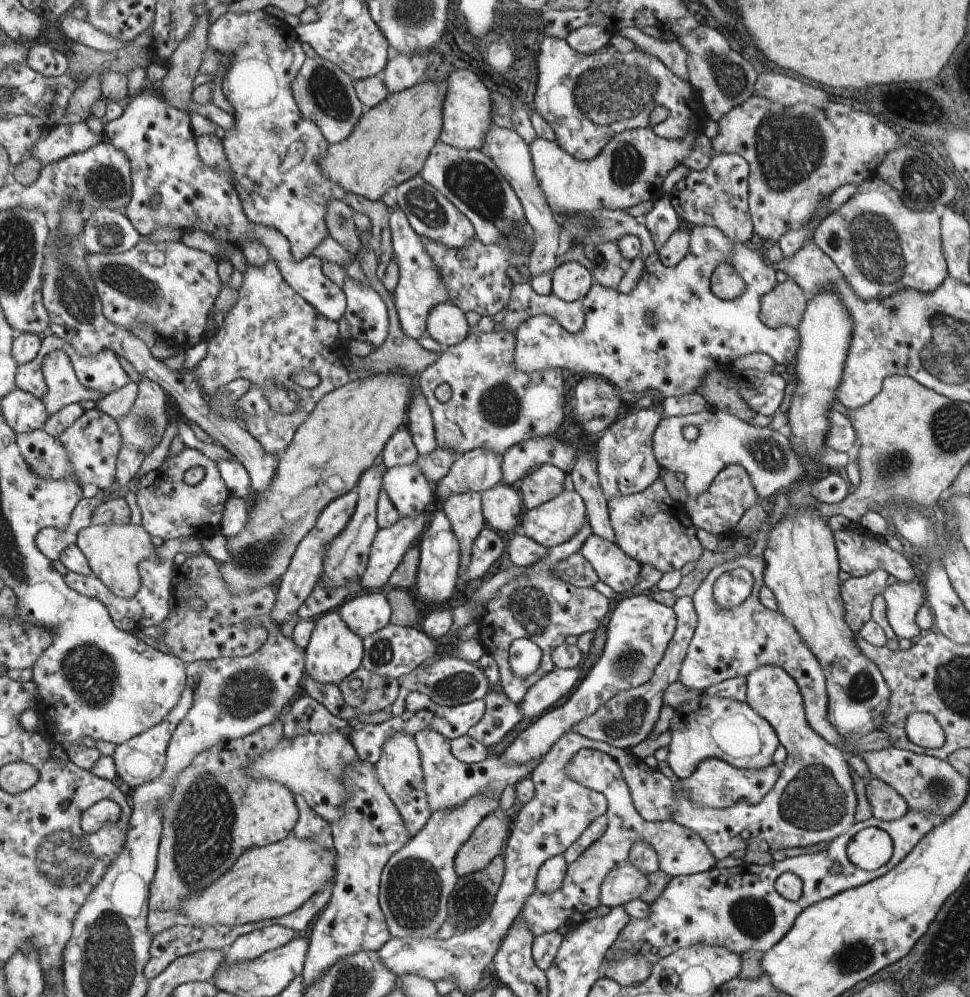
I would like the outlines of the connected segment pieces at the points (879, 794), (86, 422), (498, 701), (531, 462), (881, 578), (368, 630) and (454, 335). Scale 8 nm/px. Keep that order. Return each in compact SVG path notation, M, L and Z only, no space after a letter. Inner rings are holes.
M871 776L867 782L866 792L873 816L878 820L893 821L902 818L909 808L904 798L878 777Z
M98 408L82 416L58 438L69 452L74 478L84 484L96 484L101 491L110 490L117 480L117 454L121 448L121 431L113 416L105 415Z
M496 687L483 698L485 716L469 730L468 735L486 746L498 744L523 719L520 709L500 688Z
M554 435L521 442L501 455L501 482L507 485L516 484L528 474L529 468L544 463L561 467L566 474L570 474L576 455L572 446L560 442Z
M876 569L866 576L851 576L841 583L840 594L845 608L845 621L858 635L862 625L871 619L872 601L887 587L888 573Z
M378 591L363 592L339 606L341 617L363 639L382 630L390 622L387 596Z
M452 302L436 303L427 314L425 330L443 348L457 345L470 334L465 314Z

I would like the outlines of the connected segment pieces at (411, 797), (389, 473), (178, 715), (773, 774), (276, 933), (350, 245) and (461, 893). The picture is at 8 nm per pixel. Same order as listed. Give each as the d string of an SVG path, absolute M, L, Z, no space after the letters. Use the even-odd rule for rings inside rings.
M400 731L384 741L379 761L374 764L378 782L397 805L412 838L432 816L420 748L414 736Z
M415 462L386 469L384 488L400 512L401 519L420 517L426 512L426 506L432 502L435 493Z
M190 686L186 687L181 700L177 706L167 715L164 721L148 729L146 732L132 737L129 741L119 744L116 752L111 756L116 765L117 775L122 778L126 784L136 788L143 784L152 782L158 778L163 772L166 762L166 751L173 730L179 725L179 722L187 715L190 707L193 705L194 690Z
M709 758L698 764L694 772L685 779L680 779L687 797L691 800L695 807L702 807L705 809L728 809L734 806L740 801L746 801L748 804L757 805L762 802L762 799L772 790L772 787L776 784L778 777L780 776L781 769L772 764L763 769L737 769L731 764L720 760L719 758Z
M272 925L243 934L228 947L219 968L240 961L254 960L262 953L280 948L294 940L298 933L300 932L284 925Z
M332 199L326 208L326 224L330 234L340 246L343 246L352 254L360 254L362 244L360 236L356 234L356 224L354 223L355 210L343 201Z
M500 854L485 869L458 878L456 891L449 896L449 913L459 932L476 928L488 916L504 871L504 857Z

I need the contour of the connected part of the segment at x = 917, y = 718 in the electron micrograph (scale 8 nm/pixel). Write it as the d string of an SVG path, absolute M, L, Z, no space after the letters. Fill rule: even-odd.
M912 713L904 721L907 737L923 749L939 749L945 743L945 732L930 713Z

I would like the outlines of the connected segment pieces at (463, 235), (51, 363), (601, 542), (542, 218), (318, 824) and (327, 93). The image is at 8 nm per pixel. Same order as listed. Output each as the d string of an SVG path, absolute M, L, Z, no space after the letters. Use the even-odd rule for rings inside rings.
M419 174L396 187L397 195L394 197L397 205L406 213L412 228L422 237L443 242L447 247L462 248L466 246L476 230L466 215L454 206L436 187L432 186Z
M57 350L44 356L42 376L47 384L47 393L41 398L47 413L53 415L65 406L80 403L81 400L99 401L106 396L102 391L89 389L78 380L71 358Z
M593 533L579 553L590 562L600 581L614 592L628 592L640 580L640 564L610 539Z
M491 126L485 134L485 140L480 150L490 157L501 169L501 173L505 175L505 179L513 187L513 190L517 193L517 197L521 201L521 207L525 213L524 220L533 226L535 242L532 252L528 256L528 264L526 264L531 278L542 273L551 273L557 267L555 265L556 250L558 250L561 228L556 223L554 212L546 202L544 193L536 180L530 145L514 129Z
M294 794L294 798L299 810L299 819L292 834L299 839L311 840L330 851L333 846L331 824L318 816L301 794Z
M321 56L305 59L294 82L292 82L293 97L306 118L313 119L328 139L329 144L344 141L358 125L365 111L356 91L356 81L346 74L337 63L330 62Z

